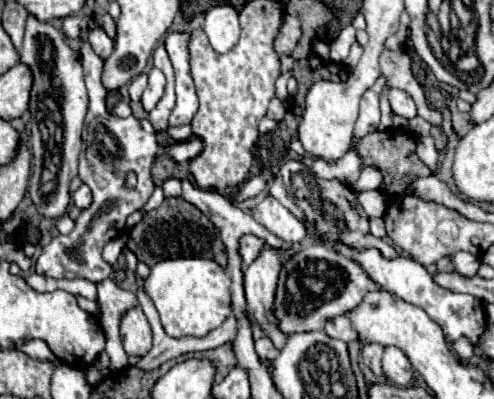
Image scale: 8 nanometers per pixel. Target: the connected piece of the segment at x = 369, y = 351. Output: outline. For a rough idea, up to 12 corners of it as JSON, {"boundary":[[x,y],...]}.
{"boundary":[[376,343],[362,347],[362,357],[370,357],[370,369],[382,377],[380,365],[384,347]]}

